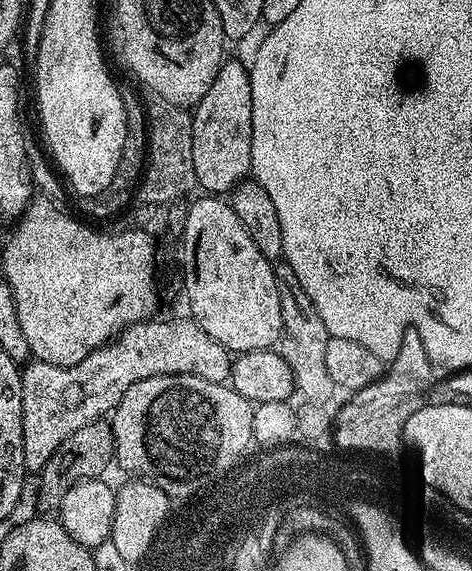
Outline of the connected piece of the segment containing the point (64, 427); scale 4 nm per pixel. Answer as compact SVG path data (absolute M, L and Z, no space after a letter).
M150 318L140 324L132 324L124 328L118 336L113 337L102 348L97 348L83 362L75 366L51 366L42 360L33 360L21 368L21 405L23 406L23 450L25 451L25 471L39 474L43 466L55 454L55 450L67 438L67 434L75 434L79 426L87 426L93 420L100 420L112 413L117 403L135 386L135 382L143 382L143 378L152 376L198 376L207 382L224 384L229 379L231 353L224 348L207 330L203 330L192 320L157 320Z

